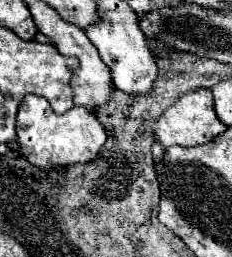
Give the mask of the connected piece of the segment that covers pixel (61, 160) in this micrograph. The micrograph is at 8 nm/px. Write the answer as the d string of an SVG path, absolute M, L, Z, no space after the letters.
M27 95L17 115L17 139L21 153L31 165L43 171L51 171L75 163L93 161L99 155L107 139L107 133L103 125L97 121L97 117L93 113L87 113L87 109L83 107L73 107L67 113L57 115L51 111L47 99L37 95Z

